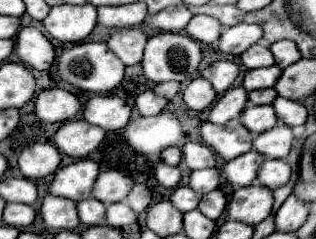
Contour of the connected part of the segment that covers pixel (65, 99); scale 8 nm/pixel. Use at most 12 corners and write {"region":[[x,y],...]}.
{"region":[[45,89],[35,113],[45,123],[63,123],[81,111],[77,95]]}

